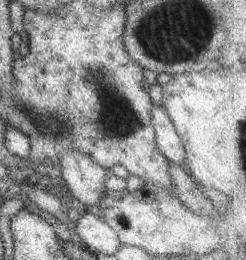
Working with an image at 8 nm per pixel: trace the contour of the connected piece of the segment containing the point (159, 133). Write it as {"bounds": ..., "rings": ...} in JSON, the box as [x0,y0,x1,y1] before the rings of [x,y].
{"bounds":[151,103,185,167],"rings":[[[155,103],[151,106],[151,123],[154,126],[156,143],[163,156],[173,164],[185,167],[185,147],[165,108]]]}

